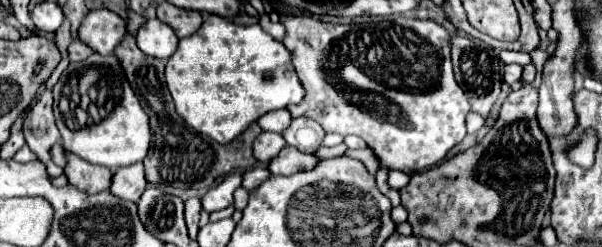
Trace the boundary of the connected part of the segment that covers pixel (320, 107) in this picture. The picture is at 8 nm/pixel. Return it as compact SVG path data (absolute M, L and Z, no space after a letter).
M281 18L281 22L287 28L287 36L283 40L283 44L289 48L289 52L293 54L293 64L295 70L301 78L301 84L305 86L307 96L303 98L303 102L289 106L289 112L293 118L297 116L309 116L313 120L317 120L325 132L337 132L337 134L355 134L361 136L367 146L377 154L381 166L387 166L391 170L401 170L405 174L409 174L411 170L423 170L427 166L433 166L441 160L441 156L445 156L459 140L465 138L465 116L469 114L471 106L463 94L463 90L459 88L455 76L453 76L453 66L451 66L451 36L449 32L439 26L433 20L417 20L417 18L393 18L393 20L381 20L381 22L369 22L369 24L325 24L317 18Z

